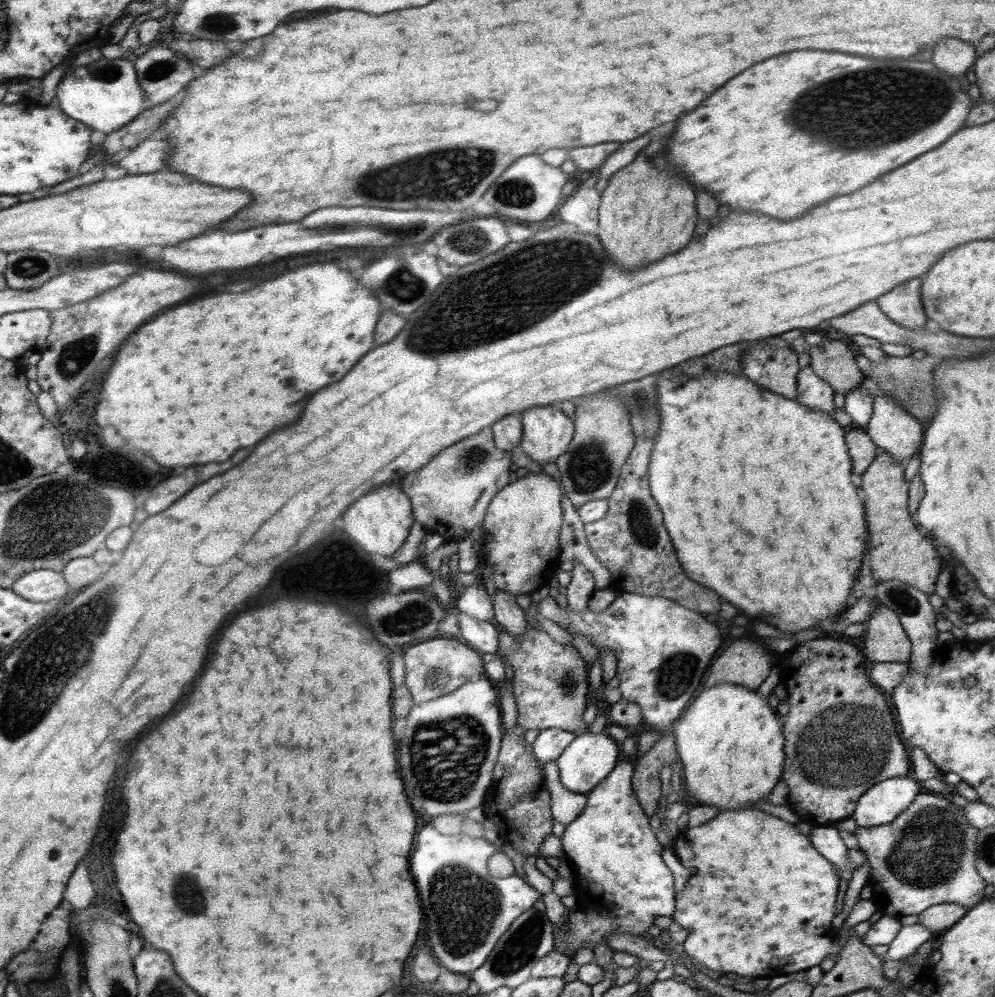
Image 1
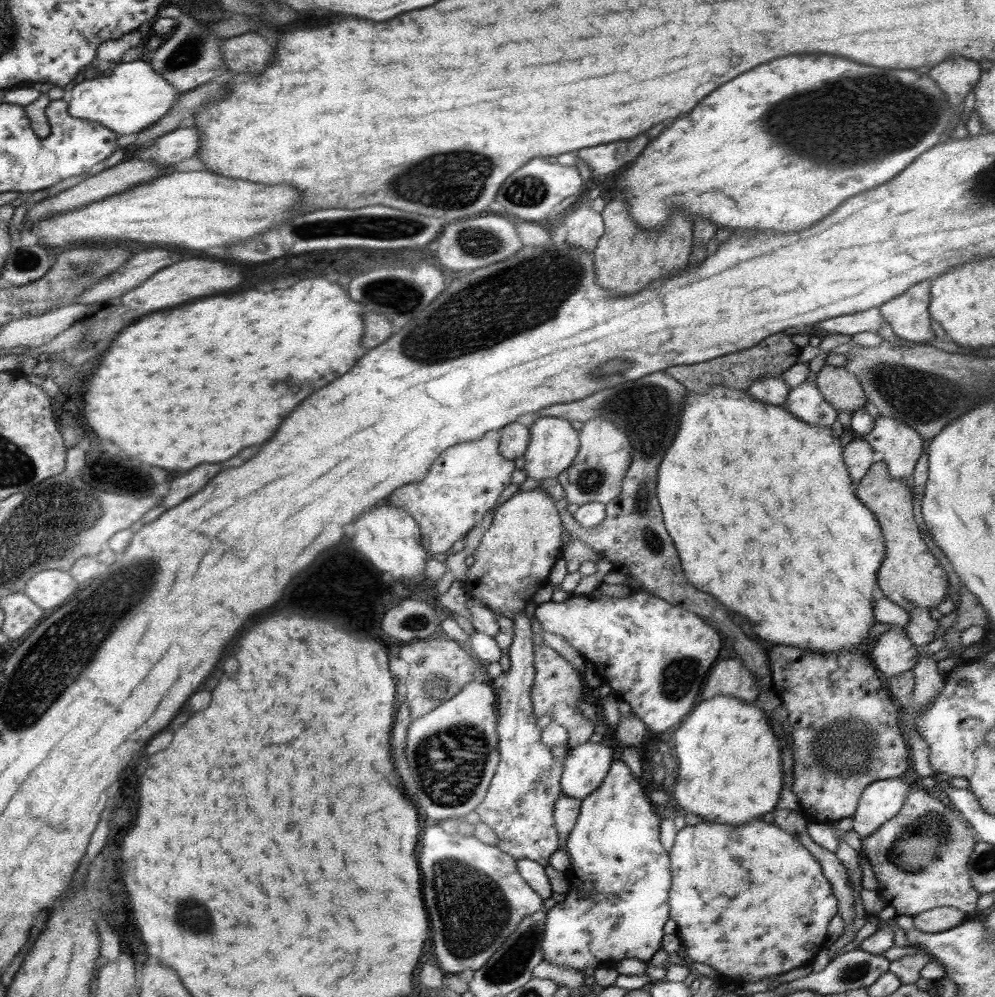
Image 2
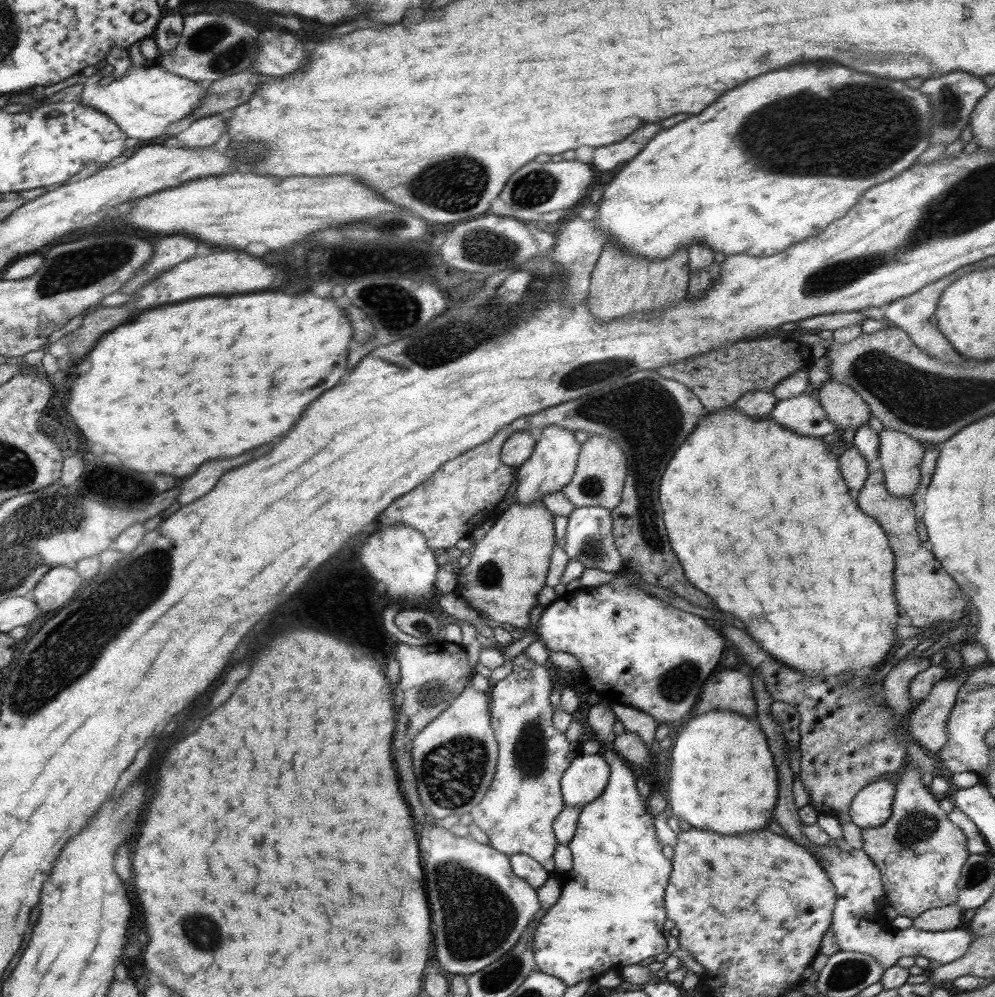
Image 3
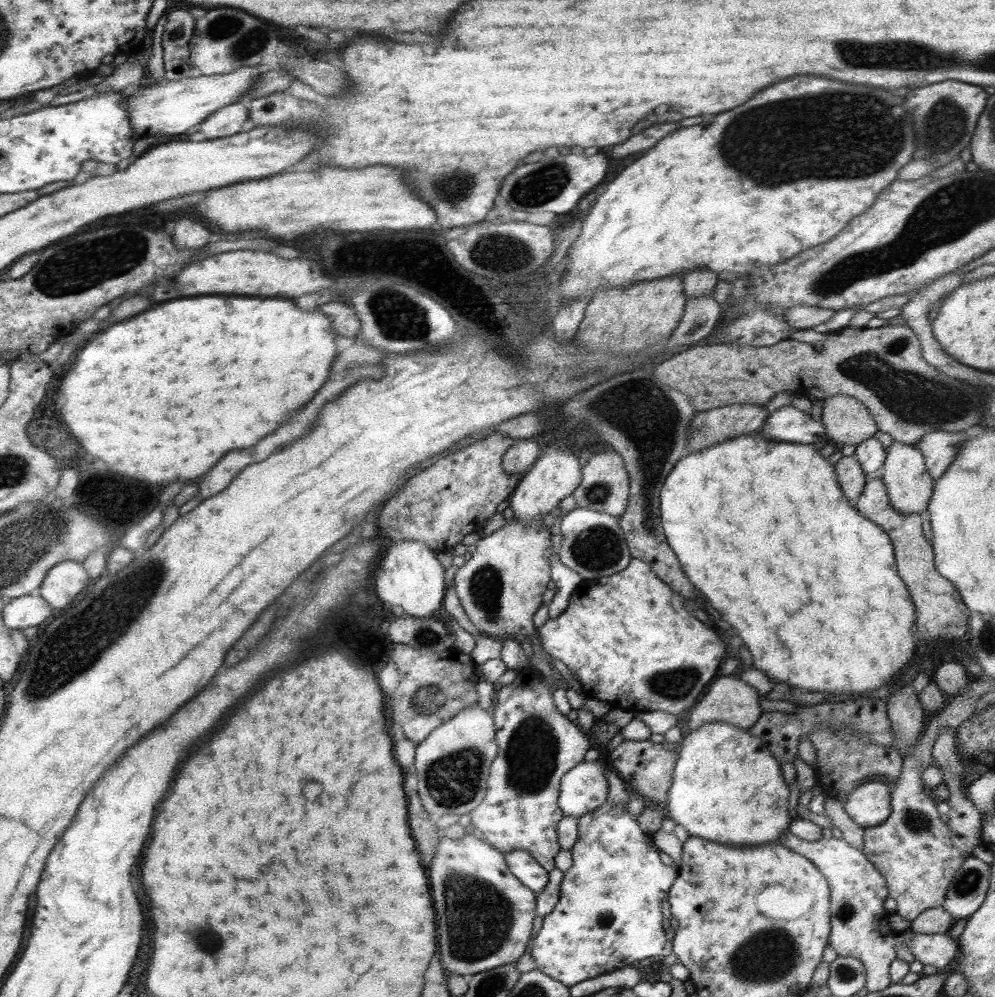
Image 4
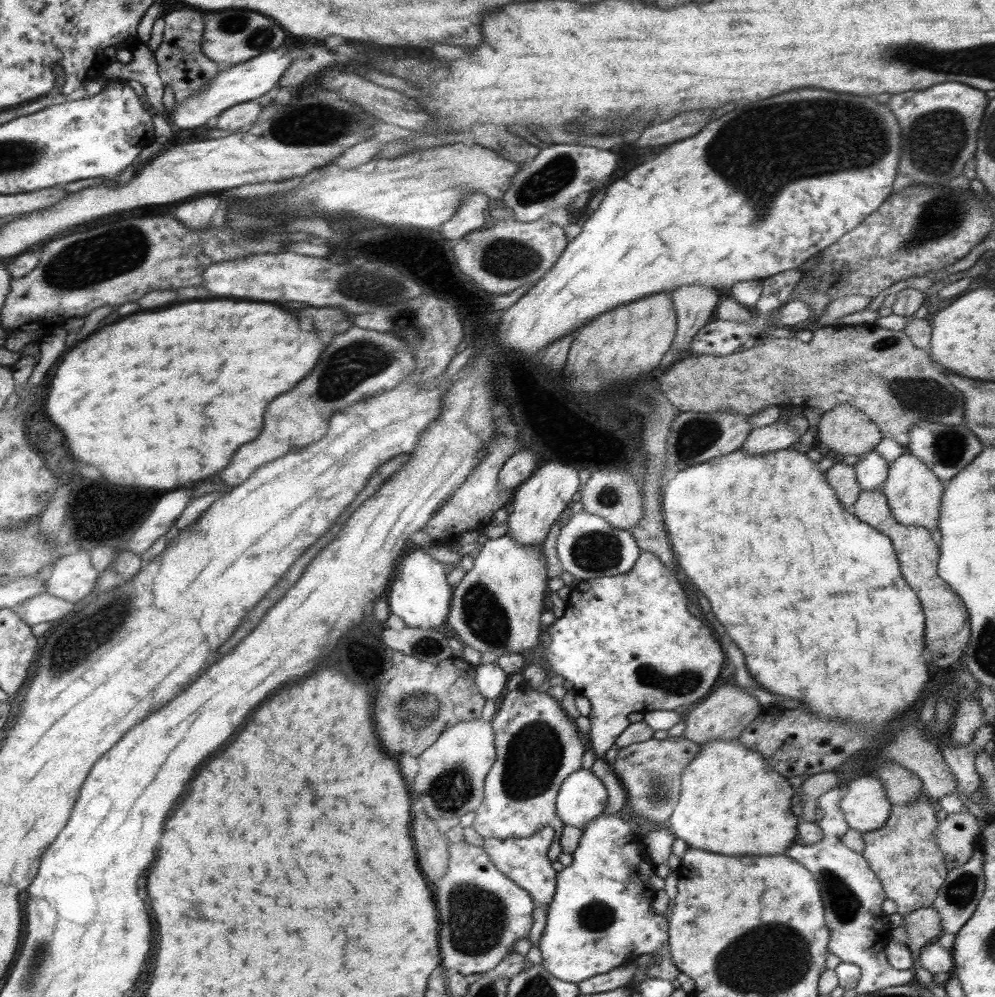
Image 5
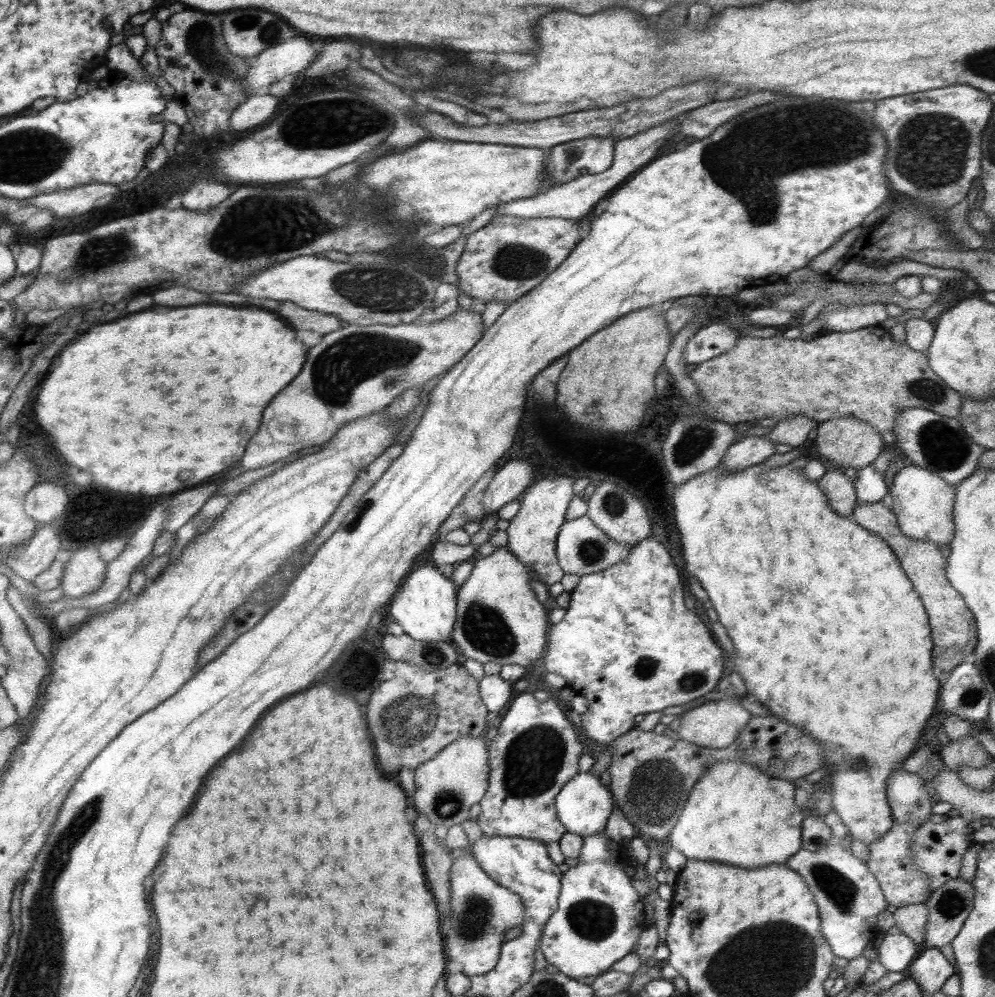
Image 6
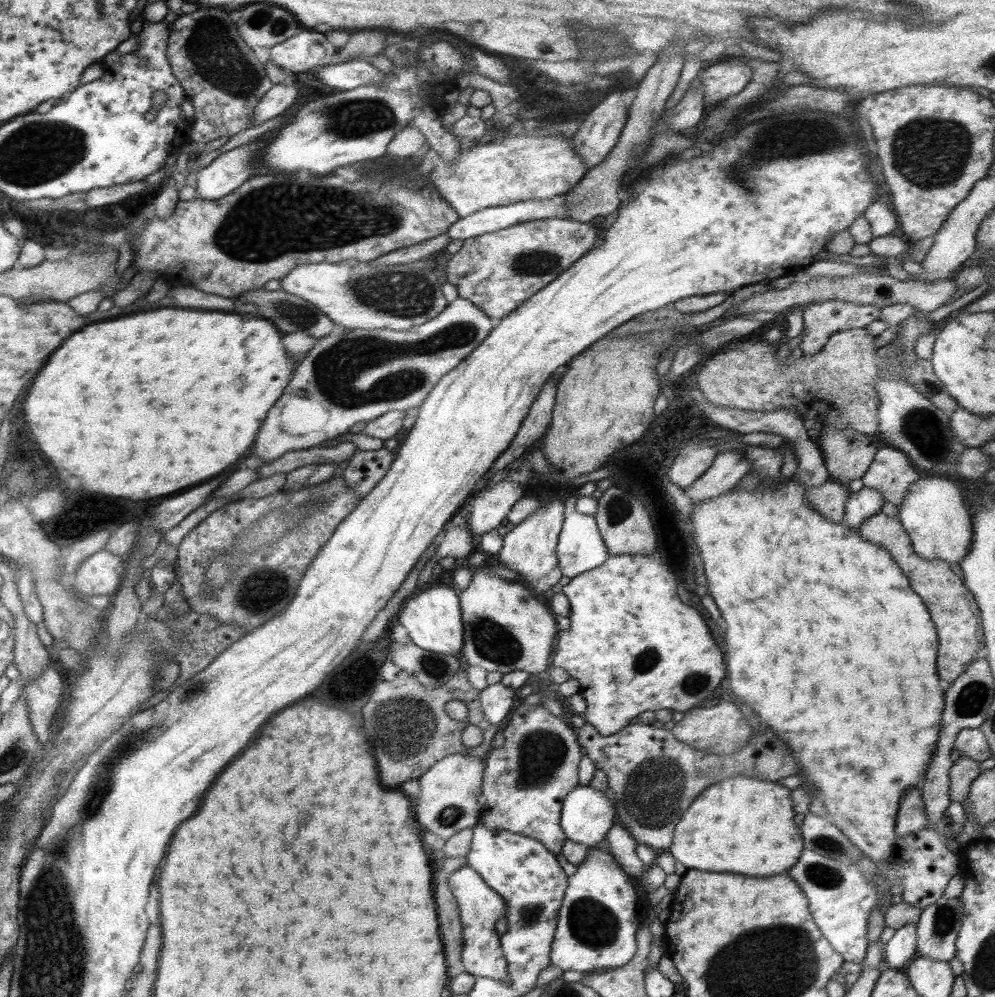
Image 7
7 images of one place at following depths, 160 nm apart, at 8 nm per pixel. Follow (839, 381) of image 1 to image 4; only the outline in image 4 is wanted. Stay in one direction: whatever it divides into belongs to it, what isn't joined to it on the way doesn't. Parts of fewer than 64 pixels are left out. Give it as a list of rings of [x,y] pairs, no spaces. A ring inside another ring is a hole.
[[[844,394],[824,399],[821,421],[825,434],[838,448],[858,445],[877,432],[877,424],[869,410],[857,398]]]

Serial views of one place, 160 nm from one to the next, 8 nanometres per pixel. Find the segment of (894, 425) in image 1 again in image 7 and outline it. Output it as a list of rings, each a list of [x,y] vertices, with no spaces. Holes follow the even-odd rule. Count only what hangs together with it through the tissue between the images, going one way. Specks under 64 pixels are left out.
[[[942,477],[917,480],[898,506],[898,518],[920,558],[954,564],[960,563],[968,554],[973,539],[971,512],[960,488],[950,480]]]

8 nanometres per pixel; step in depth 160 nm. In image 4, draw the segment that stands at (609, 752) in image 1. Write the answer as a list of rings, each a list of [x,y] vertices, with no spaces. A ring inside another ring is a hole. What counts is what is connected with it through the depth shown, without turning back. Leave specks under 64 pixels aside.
[[[582,761],[564,773],[559,788],[559,807],[566,816],[580,818],[607,801],[606,765],[599,761]]]

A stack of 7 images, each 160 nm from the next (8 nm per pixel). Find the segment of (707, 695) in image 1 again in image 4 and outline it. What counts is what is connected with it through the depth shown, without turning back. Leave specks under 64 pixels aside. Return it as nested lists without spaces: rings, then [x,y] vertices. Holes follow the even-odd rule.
[[[712,722],[703,724],[696,730],[691,730],[690,733],[679,742],[676,751],[679,757],[674,767],[673,783],[668,791],[669,797],[667,798],[667,802],[662,808],[665,811],[665,815],[670,817],[677,825],[683,825],[688,831],[689,836],[698,836],[698,838],[704,838],[704,840],[710,840],[710,842],[718,842],[718,844],[760,846],[760,844],[778,840],[778,838],[782,836],[782,832],[787,830],[793,818],[793,810],[790,808],[788,801],[790,791],[782,776],[780,765],[776,762],[774,755],[768,750],[767,744],[763,740],[752,735],[747,729],[738,728],[737,726],[726,724],[725,722]]]

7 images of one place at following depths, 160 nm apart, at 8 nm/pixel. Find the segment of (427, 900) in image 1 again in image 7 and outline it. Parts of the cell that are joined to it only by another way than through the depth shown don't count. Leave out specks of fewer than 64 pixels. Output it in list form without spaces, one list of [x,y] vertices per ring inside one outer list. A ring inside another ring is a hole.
[[[464,865],[450,874],[447,883],[453,892],[459,910],[463,936],[461,961],[464,964],[464,970],[475,977],[492,980],[504,979],[506,981],[507,960],[501,947],[501,938],[496,933],[496,927],[494,927],[496,921],[505,918],[506,903],[504,899],[497,892],[494,892],[478,872],[468,865]]]

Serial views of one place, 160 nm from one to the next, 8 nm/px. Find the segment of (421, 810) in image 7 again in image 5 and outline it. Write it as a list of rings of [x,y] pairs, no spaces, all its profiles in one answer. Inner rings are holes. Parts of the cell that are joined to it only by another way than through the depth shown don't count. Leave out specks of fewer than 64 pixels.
[[[482,718],[464,721],[444,729],[436,742],[419,757],[418,776],[414,794],[424,802],[426,814],[438,821],[442,818],[460,818],[475,811],[483,801],[484,780],[496,758],[495,734],[491,722]]]

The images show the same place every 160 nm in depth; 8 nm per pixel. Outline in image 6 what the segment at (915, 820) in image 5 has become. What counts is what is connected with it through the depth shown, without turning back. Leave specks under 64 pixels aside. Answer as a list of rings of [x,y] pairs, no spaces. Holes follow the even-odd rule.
[[[894,821],[891,829],[880,840],[868,845],[869,857],[865,862],[870,872],[876,877],[887,903],[892,906],[903,907],[911,904],[924,903],[928,900],[929,878],[918,870],[914,864],[912,853],[912,839],[916,836],[918,824]]]

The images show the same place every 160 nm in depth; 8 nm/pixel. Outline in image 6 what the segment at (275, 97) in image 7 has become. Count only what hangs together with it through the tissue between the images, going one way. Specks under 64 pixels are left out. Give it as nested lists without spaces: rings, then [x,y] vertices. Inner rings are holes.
[[[270,93],[264,96],[248,96],[248,99],[230,115],[230,129],[252,130],[267,123],[269,118],[274,116],[278,101],[279,99],[270,96]]]

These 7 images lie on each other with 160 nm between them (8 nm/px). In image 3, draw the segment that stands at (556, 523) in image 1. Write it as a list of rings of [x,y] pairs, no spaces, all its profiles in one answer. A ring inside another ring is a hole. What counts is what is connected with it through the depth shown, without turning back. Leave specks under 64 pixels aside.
[[[542,501],[510,505],[475,545],[466,568],[460,568],[455,594],[502,626],[524,629],[530,625],[530,611],[539,605],[537,597],[546,586],[549,558],[556,542],[553,519]]]

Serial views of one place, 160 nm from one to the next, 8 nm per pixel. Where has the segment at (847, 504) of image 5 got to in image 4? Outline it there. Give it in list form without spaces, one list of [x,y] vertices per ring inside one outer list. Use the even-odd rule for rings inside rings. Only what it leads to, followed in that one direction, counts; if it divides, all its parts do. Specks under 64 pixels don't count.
[[[856,455],[843,456],[834,465],[837,481],[843,490],[844,496],[854,507],[857,498],[865,487],[866,474],[862,470],[860,461]]]

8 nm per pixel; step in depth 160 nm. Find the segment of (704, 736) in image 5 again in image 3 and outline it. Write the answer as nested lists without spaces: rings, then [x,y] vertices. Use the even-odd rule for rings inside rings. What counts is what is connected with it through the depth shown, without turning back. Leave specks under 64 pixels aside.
[[[735,666],[712,673],[704,686],[704,694],[700,694],[700,704],[696,704],[694,714],[723,709],[755,718],[756,704],[751,678]]]

